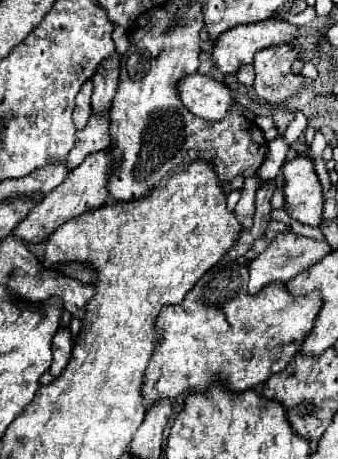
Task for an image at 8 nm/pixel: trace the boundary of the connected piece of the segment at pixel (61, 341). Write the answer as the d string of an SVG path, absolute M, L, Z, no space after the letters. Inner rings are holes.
M59 329L57 335L53 337L53 365L49 369L53 377L59 377L67 367L71 359L71 349L73 349L73 337L69 329Z

